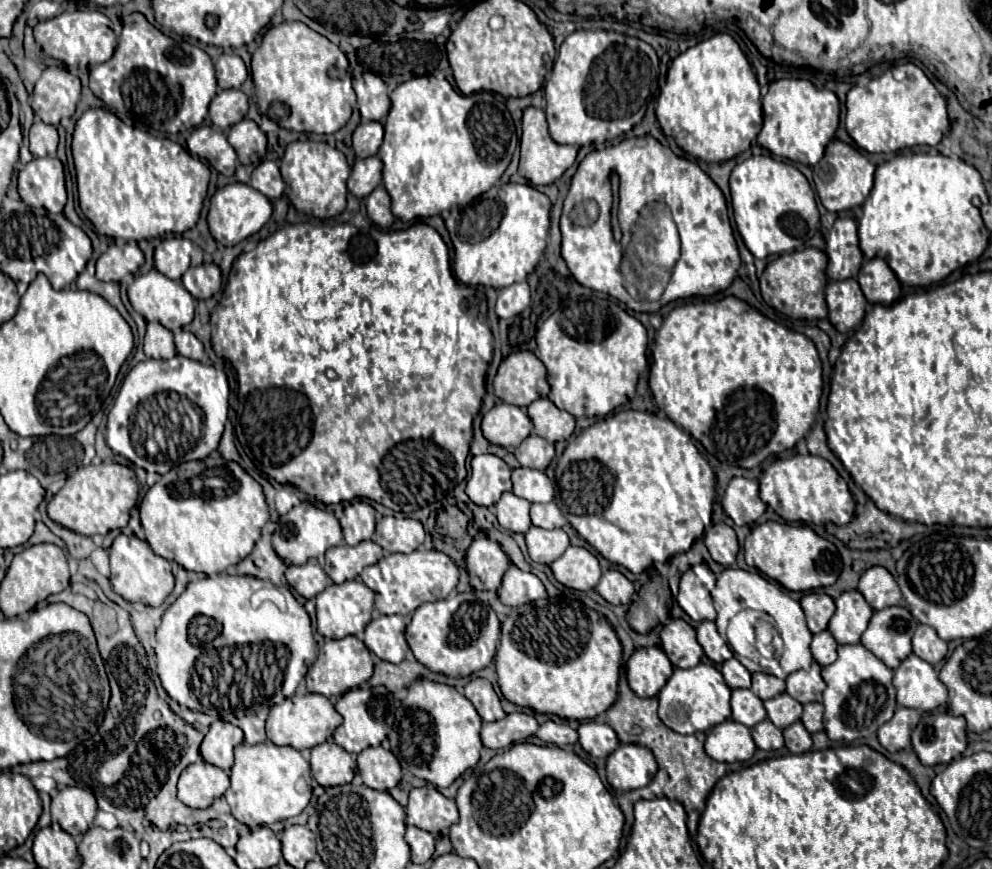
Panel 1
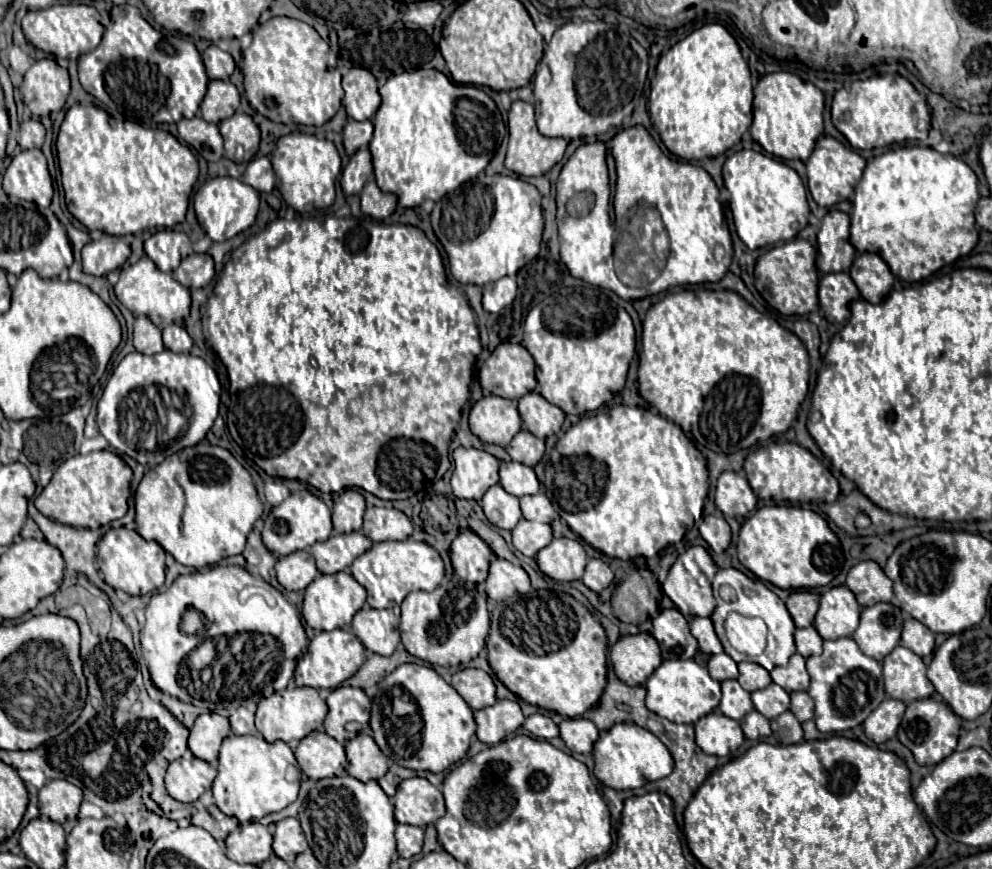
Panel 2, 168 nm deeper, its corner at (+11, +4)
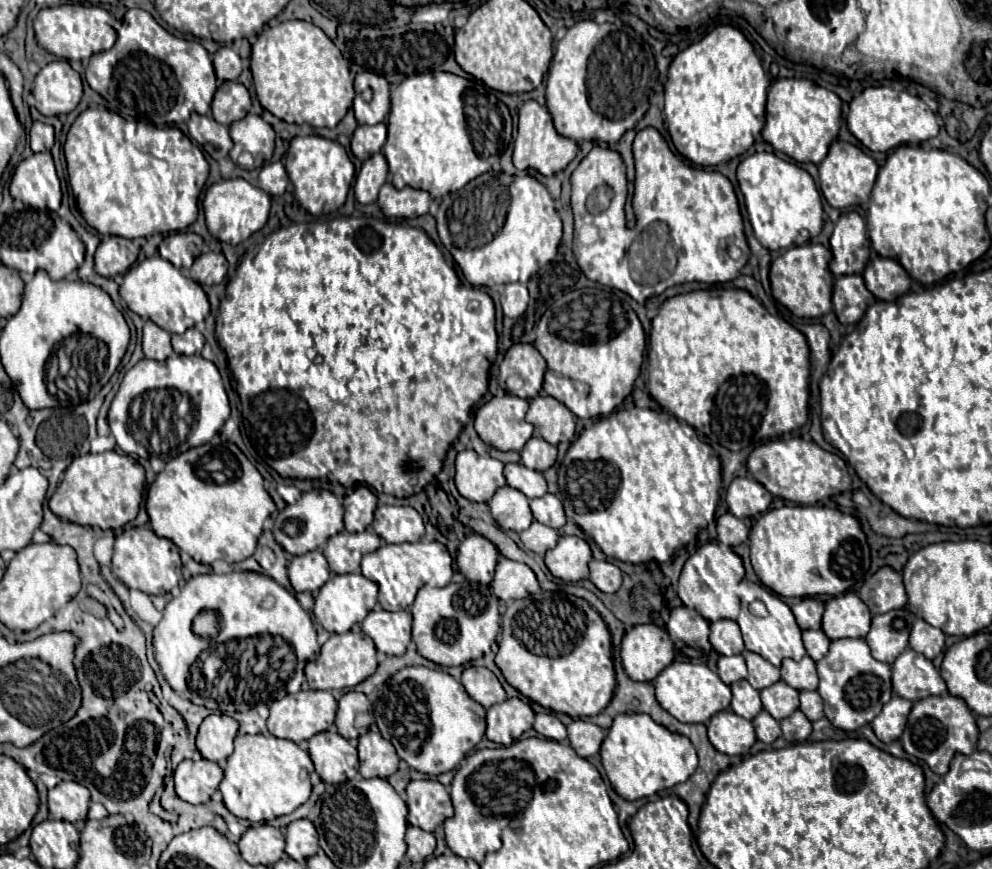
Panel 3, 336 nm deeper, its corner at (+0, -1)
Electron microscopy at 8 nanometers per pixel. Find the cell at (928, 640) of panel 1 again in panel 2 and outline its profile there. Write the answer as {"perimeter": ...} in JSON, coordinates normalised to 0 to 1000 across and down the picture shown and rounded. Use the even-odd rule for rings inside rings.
{"perimeter":[[[915,711],[911,716],[909,725],[909,743],[917,746],[925,755],[938,755],[942,750],[942,730],[921,711]]]}

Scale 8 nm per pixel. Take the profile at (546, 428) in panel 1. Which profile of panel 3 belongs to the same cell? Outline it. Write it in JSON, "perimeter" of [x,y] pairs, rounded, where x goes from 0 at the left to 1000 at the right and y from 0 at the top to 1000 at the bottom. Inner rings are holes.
{"perimeter":[[[545,452],[535,459],[531,484],[539,491],[539,498],[555,512],[576,507],[580,501],[580,478],[555,455]]]}

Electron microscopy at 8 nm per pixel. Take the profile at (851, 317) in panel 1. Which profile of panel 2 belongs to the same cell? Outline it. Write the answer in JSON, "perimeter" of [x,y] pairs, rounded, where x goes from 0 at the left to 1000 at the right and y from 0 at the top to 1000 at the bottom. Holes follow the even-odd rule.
{"perimeter":[[[845,313],[827,320],[825,343],[827,357],[835,371],[851,371],[857,366],[857,350],[867,343],[867,336],[853,313]]]}

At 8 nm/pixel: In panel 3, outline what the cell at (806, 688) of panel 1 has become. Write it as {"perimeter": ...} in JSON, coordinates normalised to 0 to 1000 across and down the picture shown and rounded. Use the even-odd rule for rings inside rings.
{"perimeter":[[[811,754],[807,761],[789,758],[789,763],[787,763],[787,781],[793,788],[797,788],[799,793],[803,793],[803,795],[807,795],[807,793],[820,795],[826,788],[822,761],[816,754]]]}

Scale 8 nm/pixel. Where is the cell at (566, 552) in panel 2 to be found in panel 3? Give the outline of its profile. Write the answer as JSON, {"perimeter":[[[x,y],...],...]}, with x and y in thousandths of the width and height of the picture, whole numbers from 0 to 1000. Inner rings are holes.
{"perimeter":[[[568,616],[561,627],[549,636],[549,650],[557,664],[572,671],[582,671],[594,664],[592,648],[596,646],[596,632],[590,620]]]}

